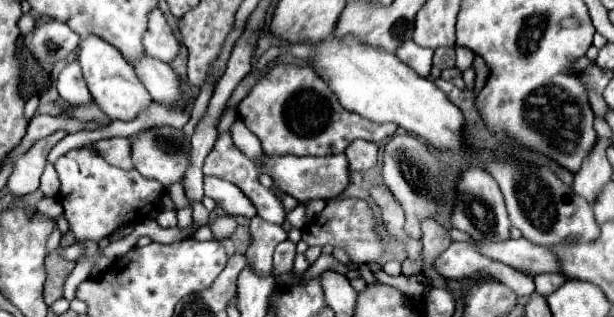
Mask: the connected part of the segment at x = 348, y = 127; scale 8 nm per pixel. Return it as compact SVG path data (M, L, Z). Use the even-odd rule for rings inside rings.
M276 66L262 80L256 82L252 92L238 104L242 122L258 136L268 156L330 156L342 154L346 146L356 140L382 142L396 132L396 124L376 124L364 120L360 114L346 110L330 86L320 80L312 68Z

